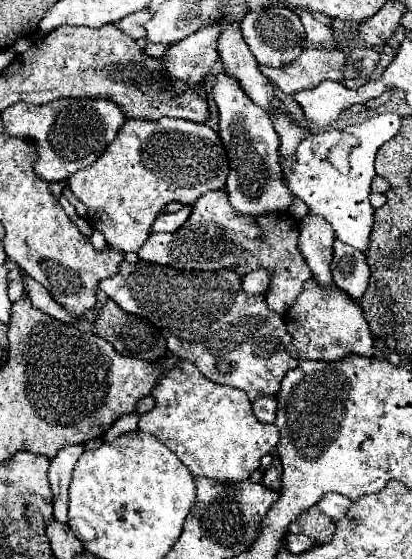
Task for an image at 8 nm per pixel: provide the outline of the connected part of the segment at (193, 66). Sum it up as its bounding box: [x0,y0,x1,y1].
[164,23,220,85]

